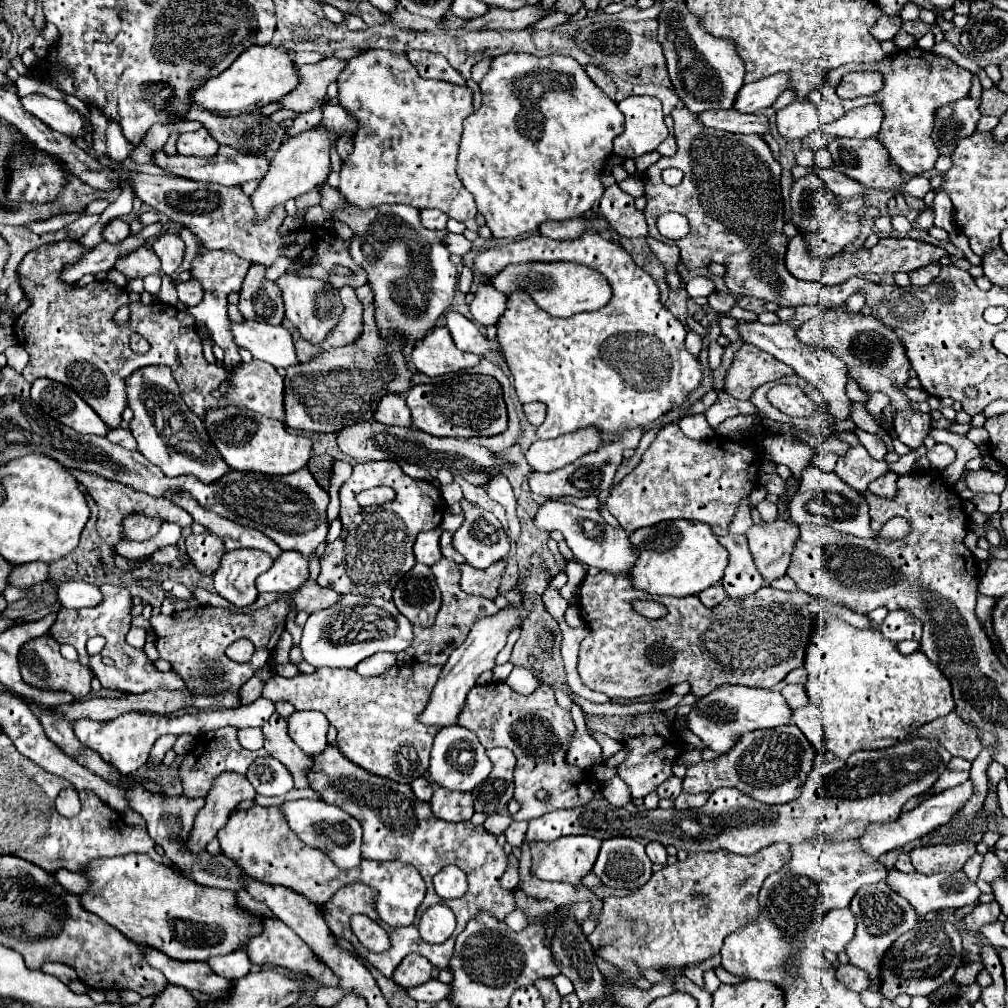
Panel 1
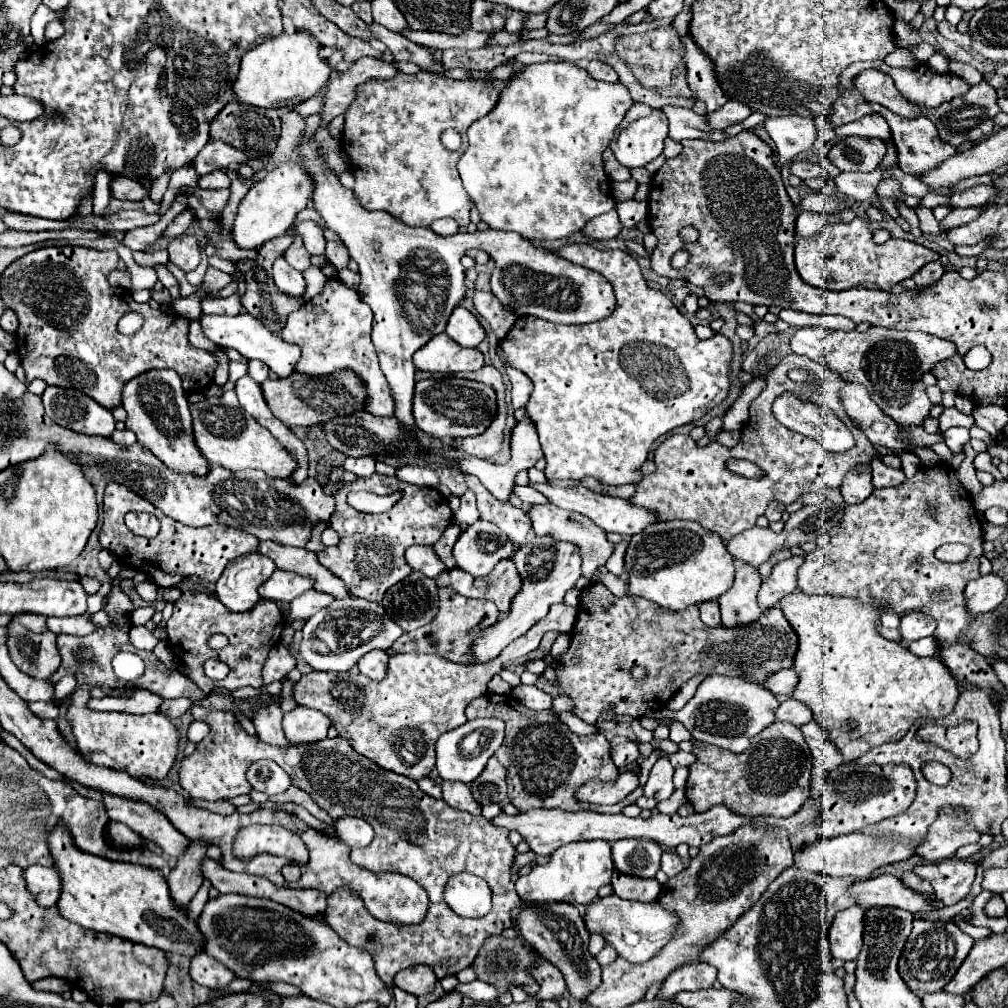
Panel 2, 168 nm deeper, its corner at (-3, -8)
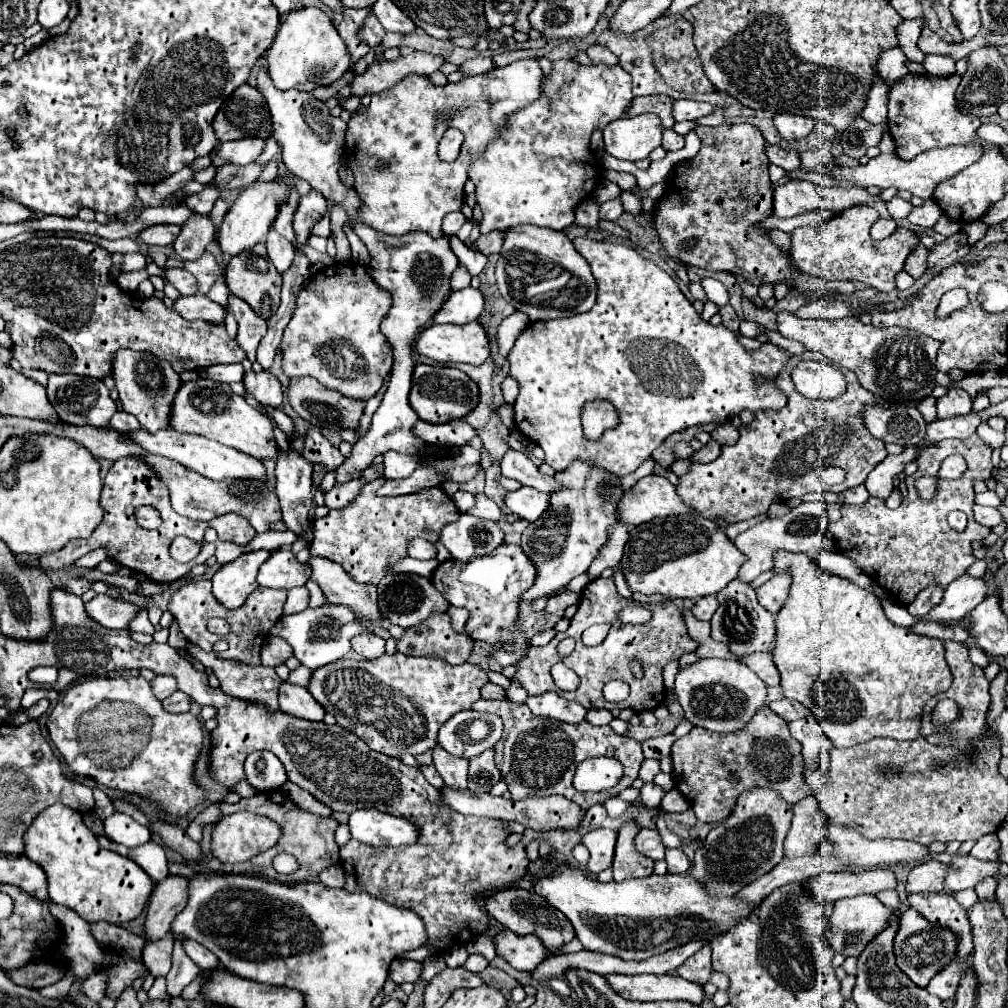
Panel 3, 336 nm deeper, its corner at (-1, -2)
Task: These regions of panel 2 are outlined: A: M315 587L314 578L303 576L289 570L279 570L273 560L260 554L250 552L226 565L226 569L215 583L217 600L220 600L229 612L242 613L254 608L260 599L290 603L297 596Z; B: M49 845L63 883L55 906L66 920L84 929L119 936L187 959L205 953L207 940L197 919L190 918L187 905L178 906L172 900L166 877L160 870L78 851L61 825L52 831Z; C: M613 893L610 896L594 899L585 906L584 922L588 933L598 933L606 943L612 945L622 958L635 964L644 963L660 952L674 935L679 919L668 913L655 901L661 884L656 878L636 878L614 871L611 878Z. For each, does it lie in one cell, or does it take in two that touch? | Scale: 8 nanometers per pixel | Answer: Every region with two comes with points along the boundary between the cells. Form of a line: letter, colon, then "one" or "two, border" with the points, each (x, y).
A: two, border (277, 569), (258, 588), (258, 594), (261, 598)
B: one
C: two, border (613, 893), (623, 899), (627, 898), (641, 902), (654, 901)

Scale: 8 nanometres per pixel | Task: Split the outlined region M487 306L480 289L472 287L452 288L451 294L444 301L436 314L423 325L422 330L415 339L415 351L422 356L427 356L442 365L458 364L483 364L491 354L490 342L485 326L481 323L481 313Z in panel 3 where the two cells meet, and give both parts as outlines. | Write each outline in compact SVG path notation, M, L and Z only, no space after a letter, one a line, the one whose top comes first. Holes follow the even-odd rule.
M472 287L452 288L451 294L444 301L436 314L423 325L426 329L434 324L465 324L477 322L482 319L481 313L487 306L480 289Z
M481 321L467 322L465 324L434 324L426 329L420 330L415 339L415 351L422 356L427 356L442 365L458 364L466 362L468 364L483 364L490 357L490 342L485 326Z

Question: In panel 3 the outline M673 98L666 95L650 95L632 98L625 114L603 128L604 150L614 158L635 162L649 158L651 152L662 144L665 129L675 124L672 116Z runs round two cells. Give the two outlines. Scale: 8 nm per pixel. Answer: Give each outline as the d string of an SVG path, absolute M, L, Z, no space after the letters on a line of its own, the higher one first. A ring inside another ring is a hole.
M650 95L632 98L623 118L633 118L640 114L653 113L660 118L664 129L672 129L675 124L672 116L673 98L666 95Z
M656 114L613 120L603 128L604 150L614 158L635 162L649 158L662 144L665 129Z

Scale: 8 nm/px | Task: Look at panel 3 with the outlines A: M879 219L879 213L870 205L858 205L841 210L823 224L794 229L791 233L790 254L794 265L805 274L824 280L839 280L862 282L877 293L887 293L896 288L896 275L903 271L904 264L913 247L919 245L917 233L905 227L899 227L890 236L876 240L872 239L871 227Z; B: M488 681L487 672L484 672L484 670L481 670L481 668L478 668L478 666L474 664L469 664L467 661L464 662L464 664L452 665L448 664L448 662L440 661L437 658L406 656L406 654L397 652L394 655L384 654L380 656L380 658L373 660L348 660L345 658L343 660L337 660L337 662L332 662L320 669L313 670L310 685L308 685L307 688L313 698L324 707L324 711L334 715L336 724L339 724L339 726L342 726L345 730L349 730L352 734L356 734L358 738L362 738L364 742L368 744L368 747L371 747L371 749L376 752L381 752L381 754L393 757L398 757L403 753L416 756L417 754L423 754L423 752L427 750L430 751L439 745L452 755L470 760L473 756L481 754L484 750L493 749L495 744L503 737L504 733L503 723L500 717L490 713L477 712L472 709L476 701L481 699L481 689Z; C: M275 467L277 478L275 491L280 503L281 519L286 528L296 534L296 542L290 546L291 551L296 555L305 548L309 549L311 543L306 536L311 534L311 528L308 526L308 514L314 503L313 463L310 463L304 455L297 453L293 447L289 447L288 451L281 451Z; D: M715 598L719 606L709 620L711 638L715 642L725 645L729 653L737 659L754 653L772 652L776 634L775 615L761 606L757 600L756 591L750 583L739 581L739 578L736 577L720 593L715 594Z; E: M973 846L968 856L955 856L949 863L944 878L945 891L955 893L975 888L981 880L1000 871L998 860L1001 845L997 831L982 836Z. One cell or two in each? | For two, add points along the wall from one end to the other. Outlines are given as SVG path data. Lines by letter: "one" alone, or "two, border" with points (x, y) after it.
A: one
B: two, border (471, 709), (463, 709), (456, 712), (439, 728), (436, 738), (438, 744)
C: one
D: one
E: two, border (968, 855), (983, 859), (997, 861)

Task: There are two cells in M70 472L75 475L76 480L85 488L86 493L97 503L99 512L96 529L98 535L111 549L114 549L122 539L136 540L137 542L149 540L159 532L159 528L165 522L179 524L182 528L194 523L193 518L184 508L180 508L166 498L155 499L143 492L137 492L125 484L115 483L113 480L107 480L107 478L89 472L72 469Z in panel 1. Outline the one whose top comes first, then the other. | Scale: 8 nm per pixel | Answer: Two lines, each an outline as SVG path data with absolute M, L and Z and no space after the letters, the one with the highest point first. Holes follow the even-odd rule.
M70 469L70 472L75 475L76 480L85 488L86 493L97 503L99 512L96 529L98 535L111 549L114 549L116 544L122 540L122 522L131 513L158 517L158 519L164 519L167 523L179 524L182 528L191 526L194 523L193 518L184 508L180 508L180 506L166 500L166 498L155 499L143 492L137 492L125 486L125 484L115 483L113 480L107 480L107 478L96 476L89 472L72 469Z
M131 513L122 522L122 539L143 542L153 538L159 528L165 524L164 519L149 517L140 513Z

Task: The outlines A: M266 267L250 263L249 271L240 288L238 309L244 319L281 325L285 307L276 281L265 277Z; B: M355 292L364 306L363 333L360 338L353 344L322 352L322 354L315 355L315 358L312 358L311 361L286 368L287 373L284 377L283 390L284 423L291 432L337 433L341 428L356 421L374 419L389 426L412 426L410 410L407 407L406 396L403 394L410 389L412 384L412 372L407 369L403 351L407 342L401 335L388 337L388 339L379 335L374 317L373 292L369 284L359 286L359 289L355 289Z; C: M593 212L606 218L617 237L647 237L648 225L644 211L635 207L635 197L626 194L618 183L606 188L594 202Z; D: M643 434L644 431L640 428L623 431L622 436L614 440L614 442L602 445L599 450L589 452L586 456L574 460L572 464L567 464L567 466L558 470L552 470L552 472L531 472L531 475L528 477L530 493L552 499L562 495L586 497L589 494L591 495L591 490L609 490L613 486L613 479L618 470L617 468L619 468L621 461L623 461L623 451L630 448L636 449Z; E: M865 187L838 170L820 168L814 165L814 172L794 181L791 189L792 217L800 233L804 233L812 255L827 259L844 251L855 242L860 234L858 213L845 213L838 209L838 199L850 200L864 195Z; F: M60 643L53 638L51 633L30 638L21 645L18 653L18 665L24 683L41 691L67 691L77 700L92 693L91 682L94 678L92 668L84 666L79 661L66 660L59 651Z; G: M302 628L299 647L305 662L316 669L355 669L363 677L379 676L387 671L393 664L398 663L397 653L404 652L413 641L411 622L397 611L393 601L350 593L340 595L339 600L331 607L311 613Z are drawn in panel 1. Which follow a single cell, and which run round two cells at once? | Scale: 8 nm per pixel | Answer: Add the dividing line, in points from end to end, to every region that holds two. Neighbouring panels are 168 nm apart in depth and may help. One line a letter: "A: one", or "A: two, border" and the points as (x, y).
A: one
B: two, border (402, 393), (386, 393), (375, 404), (374, 418)
C: one
D: one
E: two, border (813, 173), (825, 185), (838, 198)
F: one
G: two, border (396, 653), (393, 651), (377, 651), (363, 659), (355, 668)

